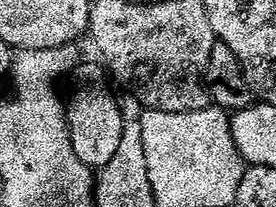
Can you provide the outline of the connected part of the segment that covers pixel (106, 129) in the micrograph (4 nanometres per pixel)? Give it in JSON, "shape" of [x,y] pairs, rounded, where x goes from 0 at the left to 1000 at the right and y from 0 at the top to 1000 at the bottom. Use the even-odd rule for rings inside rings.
{"shape":[[[290,309],[275,329],[279,425],[264,435],[261,469],[239,483],[239,575],[246,643],[254,647],[254,705],[268,705],[268,744],[308,802],[337,821],[359,821],[399,783],[413,749],[413,720],[442,671],[442,609],[449,556],[435,546],[435,493],[424,449],[406,449],[377,411],[384,348],[373,324],[344,329],[333,309]]]}

